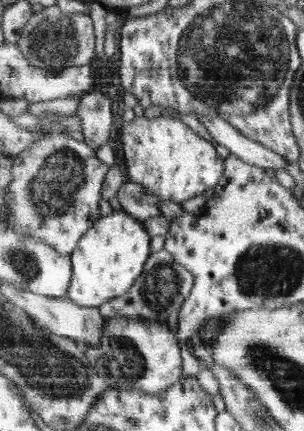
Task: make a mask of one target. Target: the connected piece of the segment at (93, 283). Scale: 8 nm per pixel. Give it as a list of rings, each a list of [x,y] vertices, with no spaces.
[[[122,209],[101,217],[71,255],[73,277],[68,296],[75,304],[88,308],[98,308],[110,298],[124,296],[143,274],[150,254],[150,234],[143,223]]]

